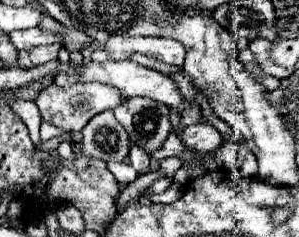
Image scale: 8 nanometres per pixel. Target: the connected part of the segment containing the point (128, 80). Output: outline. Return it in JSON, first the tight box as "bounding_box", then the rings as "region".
{"bounding_box":[78,61,182,107],"region":[[[88,61],[80,67],[80,77],[78,81],[86,81],[86,83],[106,83],[106,85],[112,85],[120,91],[120,95],[124,99],[130,99],[130,97],[150,97],[154,101],[160,101],[160,103],[166,103],[168,107],[178,107],[182,103],[182,97],[178,93],[178,87],[174,85],[174,81],[170,77],[164,77],[162,73],[154,71],[154,69],[146,69],[134,61],[102,61],[102,63],[94,63],[94,61]]]}

